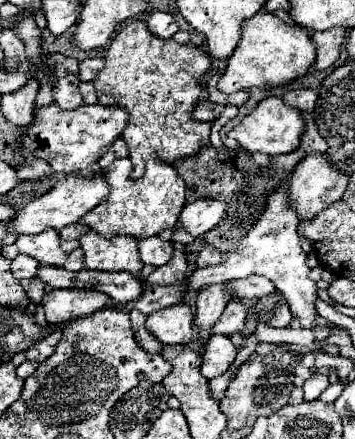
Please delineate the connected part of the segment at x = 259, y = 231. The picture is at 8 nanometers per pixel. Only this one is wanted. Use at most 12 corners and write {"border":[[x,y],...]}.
{"border":[[286,187],[216,267],[196,269],[186,293],[262,275],[314,341],[318,289],[300,247]]}

